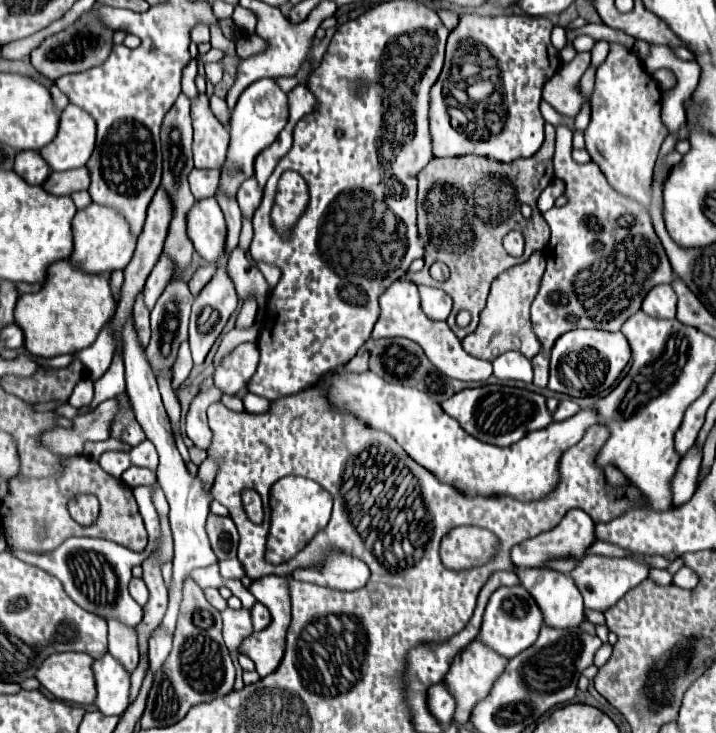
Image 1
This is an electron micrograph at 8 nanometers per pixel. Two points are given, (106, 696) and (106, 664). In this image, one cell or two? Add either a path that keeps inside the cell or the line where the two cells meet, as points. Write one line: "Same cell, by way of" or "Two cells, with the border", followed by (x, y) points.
Same cell, by way of (113, 682)

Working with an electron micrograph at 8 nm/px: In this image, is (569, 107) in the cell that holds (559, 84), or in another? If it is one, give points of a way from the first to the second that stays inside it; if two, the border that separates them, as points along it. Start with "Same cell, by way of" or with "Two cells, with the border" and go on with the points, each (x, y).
Same cell, by way of (570, 104)

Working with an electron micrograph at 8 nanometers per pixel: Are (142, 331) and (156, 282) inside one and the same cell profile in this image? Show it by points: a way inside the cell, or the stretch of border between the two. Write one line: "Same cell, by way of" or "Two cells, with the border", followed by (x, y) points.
Two cells, with the border (141, 294), (142, 301), (144, 301), (147, 310), (150, 311)

